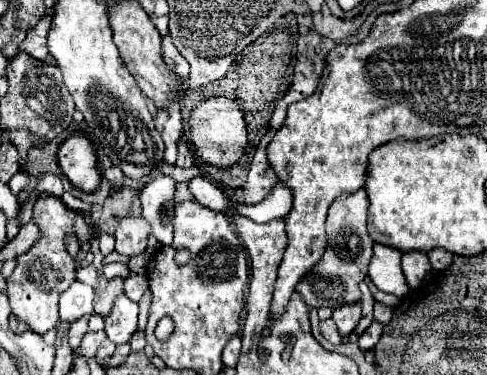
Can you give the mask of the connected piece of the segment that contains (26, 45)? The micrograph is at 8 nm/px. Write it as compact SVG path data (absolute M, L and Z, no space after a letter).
M44 16L34 28L28 30L26 38L20 42L18 50L30 54L36 60L42 60L46 64L54 66L54 58L46 52L46 32L50 30L50 16Z

